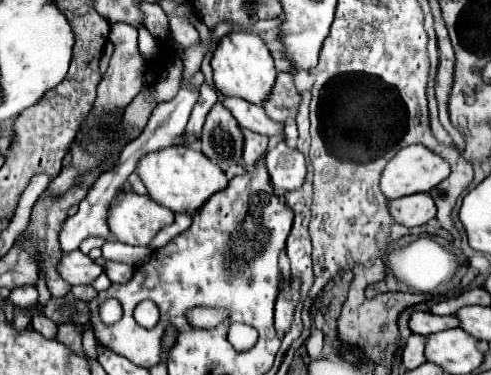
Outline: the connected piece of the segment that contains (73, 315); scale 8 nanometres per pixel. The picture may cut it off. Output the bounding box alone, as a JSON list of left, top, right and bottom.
[45,299,89,327]

